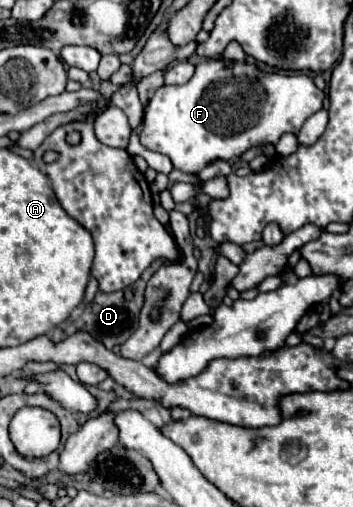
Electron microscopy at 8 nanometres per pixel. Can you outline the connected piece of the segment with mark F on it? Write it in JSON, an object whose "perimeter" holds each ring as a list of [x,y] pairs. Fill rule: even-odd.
{"perimeter":[[[249,55],[246,56],[246,62],[247,63],[238,63],[238,61],[228,61],[228,59],[204,59],[204,61],[196,63],[196,71],[194,71],[192,79],[186,81],[184,85],[164,85],[164,87],[160,87],[160,89],[154,93],[154,97],[148,101],[148,105],[144,107],[144,119],[142,119],[142,121],[144,121],[144,127],[142,127],[142,131],[140,131],[140,143],[142,143],[146,149],[150,149],[150,151],[158,151],[158,153],[164,153],[166,157],[170,157],[174,169],[178,169],[178,171],[182,171],[182,173],[192,173],[192,175],[194,175],[194,173],[202,171],[202,169],[204,169],[210,161],[214,161],[214,159],[234,159],[234,157],[240,157],[240,155],[242,155],[244,151],[248,151],[250,147],[262,145],[262,143],[272,143],[272,145],[274,145],[274,143],[278,143],[280,135],[282,135],[282,133],[288,133],[288,131],[298,135],[298,133],[300,133],[300,127],[304,125],[304,121],[306,121],[310,115],[314,115],[318,109],[322,109],[324,93],[322,93],[322,91],[314,85],[314,81],[312,81],[312,76],[317,73],[311,71],[285,71],[265,63],[257,62]]]}

